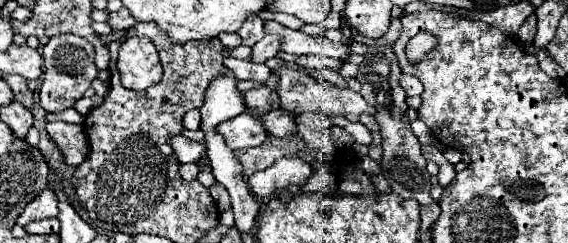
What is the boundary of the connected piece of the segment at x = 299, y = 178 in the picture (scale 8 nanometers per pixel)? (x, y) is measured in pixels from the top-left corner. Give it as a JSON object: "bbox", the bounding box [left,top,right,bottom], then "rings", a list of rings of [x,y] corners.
{"bbox":[247,155,313,197],"rings":[[[291,155],[277,159],[277,163],[273,163],[273,167],[265,171],[253,173],[247,181],[255,197],[273,197],[275,191],[289,187],[291,183],[305,185],[311,173],[313,167],[301,155]]]}

